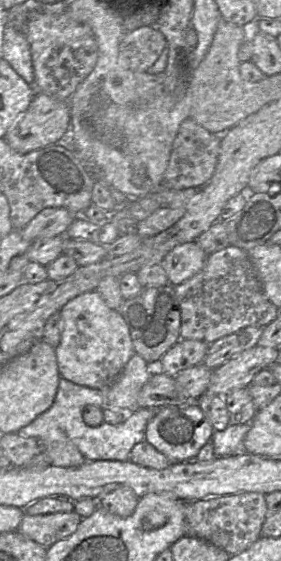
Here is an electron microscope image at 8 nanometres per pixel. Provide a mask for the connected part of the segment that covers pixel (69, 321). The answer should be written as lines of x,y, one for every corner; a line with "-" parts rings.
91,291
69,301
62,309
63,332
56,348
60,377
90,389
106,391
136,354
129,328
121,314

